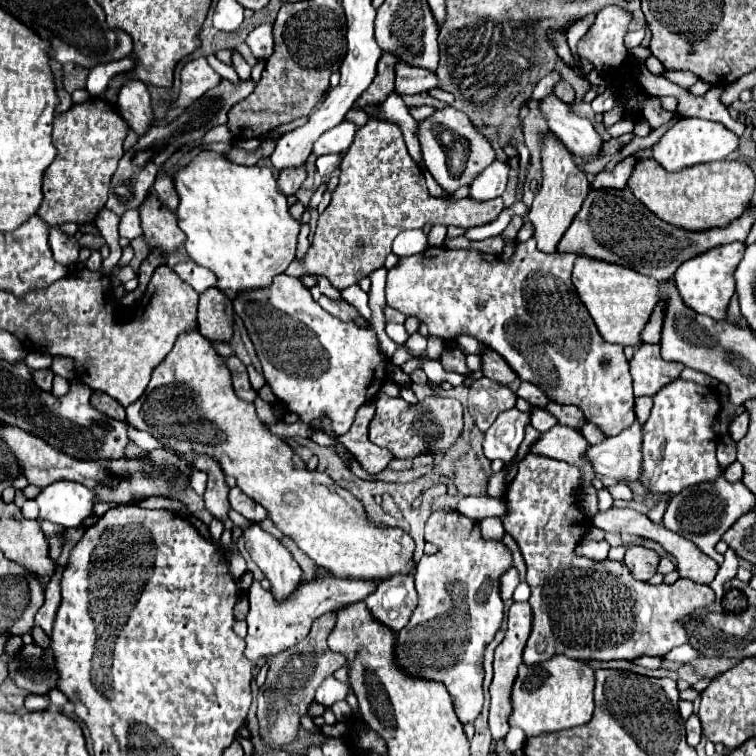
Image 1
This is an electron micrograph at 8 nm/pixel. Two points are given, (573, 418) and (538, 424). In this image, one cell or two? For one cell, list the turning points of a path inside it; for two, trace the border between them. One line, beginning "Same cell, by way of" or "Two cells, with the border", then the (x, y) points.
Two cells, with the border (542, 408), (547, 410), (549, 414), (552, 414), (557, 419), (558, 425)

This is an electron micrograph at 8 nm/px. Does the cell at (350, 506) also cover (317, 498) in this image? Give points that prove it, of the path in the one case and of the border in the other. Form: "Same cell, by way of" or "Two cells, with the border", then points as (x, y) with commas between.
Same cell, by way of (334, 500)

